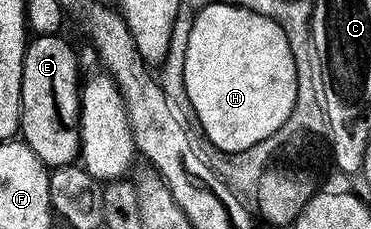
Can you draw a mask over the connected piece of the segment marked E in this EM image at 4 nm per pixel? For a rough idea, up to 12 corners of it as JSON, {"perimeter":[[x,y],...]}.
{"perimeter":[[58,33],[23,57],[19,134],[48,168],[80,157],[79,62]]}

